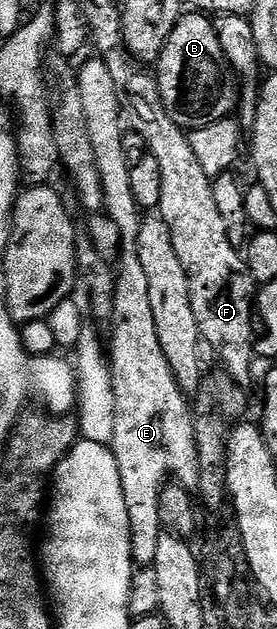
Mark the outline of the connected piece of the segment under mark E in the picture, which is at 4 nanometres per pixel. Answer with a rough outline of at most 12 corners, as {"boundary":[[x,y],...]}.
{"boundary":[[106,63],[78,68],[103,211],[121,231],[111,452],[131,557],[152,562],[159,494],[198,488],[195,420],[153,325],[144,216]]}

